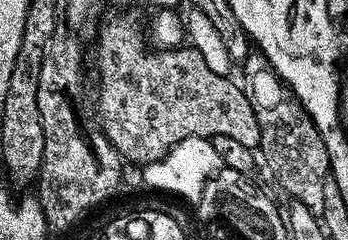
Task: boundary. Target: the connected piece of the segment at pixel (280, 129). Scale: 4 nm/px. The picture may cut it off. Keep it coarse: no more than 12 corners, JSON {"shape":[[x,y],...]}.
{"shape":[[270,62],[243,86],[260,157],[312,214],[330,182],[327,148]]}

